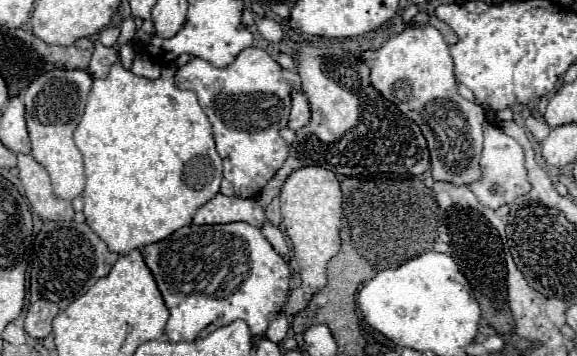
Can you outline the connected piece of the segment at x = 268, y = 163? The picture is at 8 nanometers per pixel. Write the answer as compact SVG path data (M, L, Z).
M247 47L243 49L237 59L227 67L215 67L209 61L203 61L199 57L193 57L189 63L177 69L175 73L175 85L179 89L191 89L199 95L199 105L209 117L213 129L215 129L215 143L217 151L223 159L223 175L227 181L233 183L235 195L239 197L257 197L259 191L265 187L265 183L277 173L277 169L283 165L289 153L289 145L279 137L279 129L287 125L289 111L291 111L291 89L299 89L301 79L295 71L281 69L267 51L259 47Z

